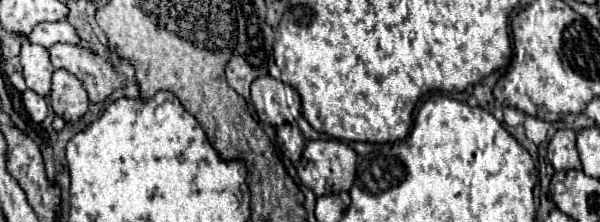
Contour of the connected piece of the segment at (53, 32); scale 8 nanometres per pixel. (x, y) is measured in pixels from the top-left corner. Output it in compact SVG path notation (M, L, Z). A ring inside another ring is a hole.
M66 20L36 24L36 28L30 34L26 34L26 38L30 44L40 44L44 48L50 48L52 44L58 44L58 42L66 42L66 44L78 42L76 30Z

